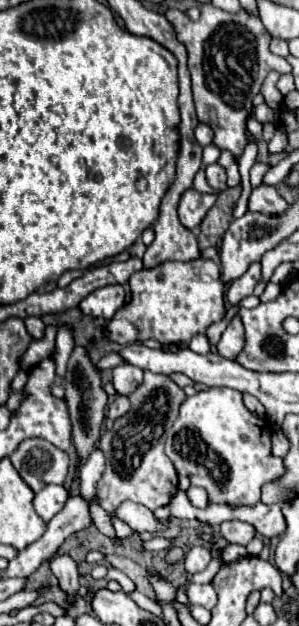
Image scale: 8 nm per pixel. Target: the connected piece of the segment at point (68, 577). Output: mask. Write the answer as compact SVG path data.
M54 554L50 560L50 570L52 574L60 580L60 588L72 598L78 590L78 580L80 580L80 574L78 574L78 564L74 558L70 558L68 554Z

